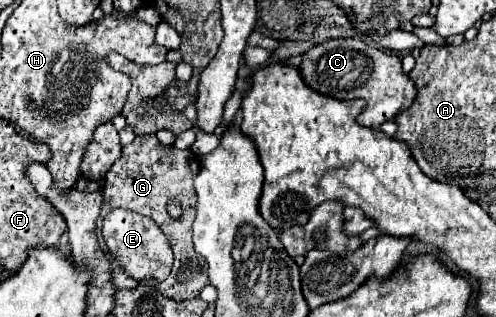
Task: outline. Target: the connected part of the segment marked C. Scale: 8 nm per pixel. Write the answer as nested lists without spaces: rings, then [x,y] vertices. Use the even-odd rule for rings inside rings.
[[[354,37],[330,39],[310,47],[306,53],[302,53],[302,63],[298,65],[298,71],[310,89],[326,97],[334,99],[362,97],[366,101],[366,109],[358,115],[356,121],[372,129],[380,127],[388,119],[394,119],[394,115],[402,107],[408,107],[408,103],[412,103],[416,95],[414,83],[402,71],[400,57],[394,57],[394,53],[368,45]],[[356,81],[360,81],[360,89],[354,89]]]

